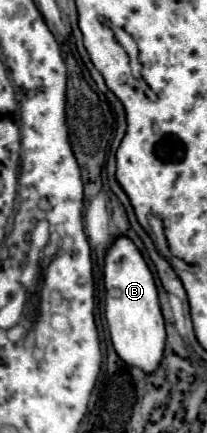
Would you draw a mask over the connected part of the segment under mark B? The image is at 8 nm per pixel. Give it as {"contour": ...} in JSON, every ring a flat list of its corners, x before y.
{"contour":[[121,236,109,248,105,256,105,318,109,324,111,342,117,356,127,364,141,368,145,374,153,374,163,358,165,348,165,324,159,308,157,288,151,270,147,268,137,246]]}

